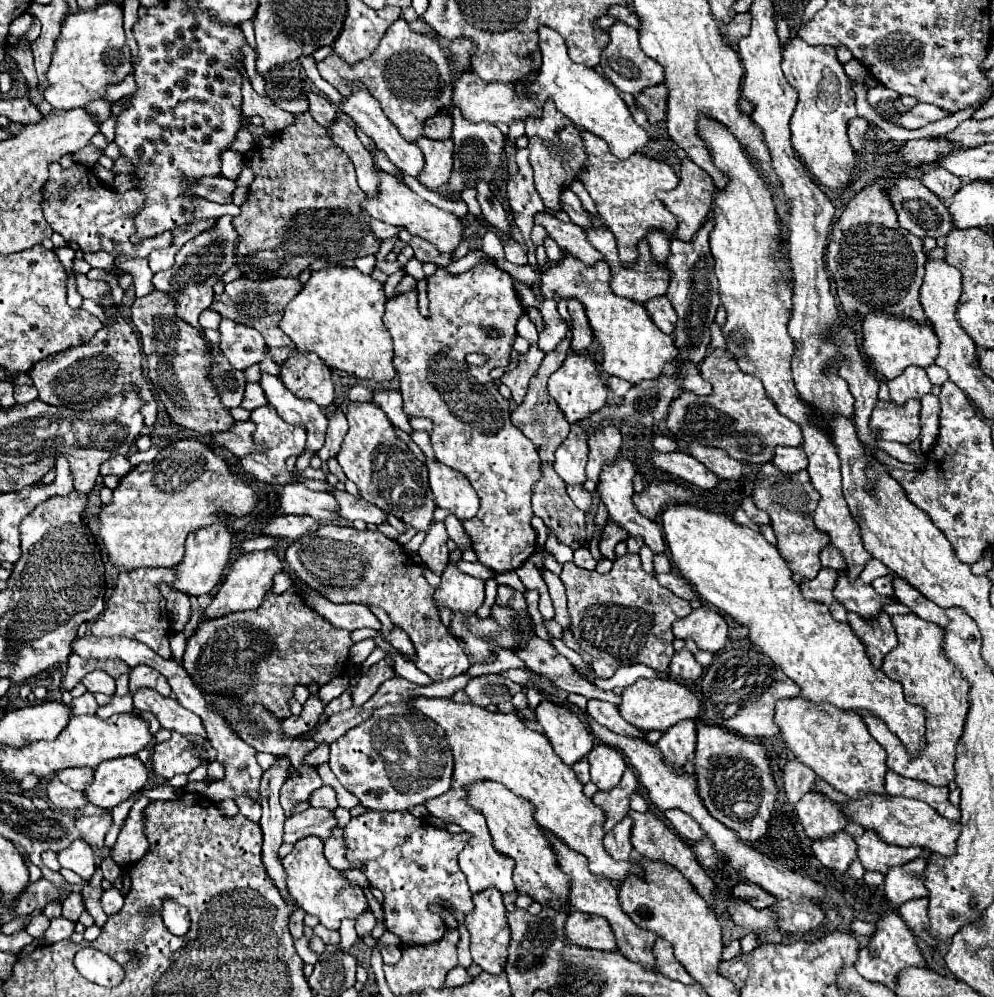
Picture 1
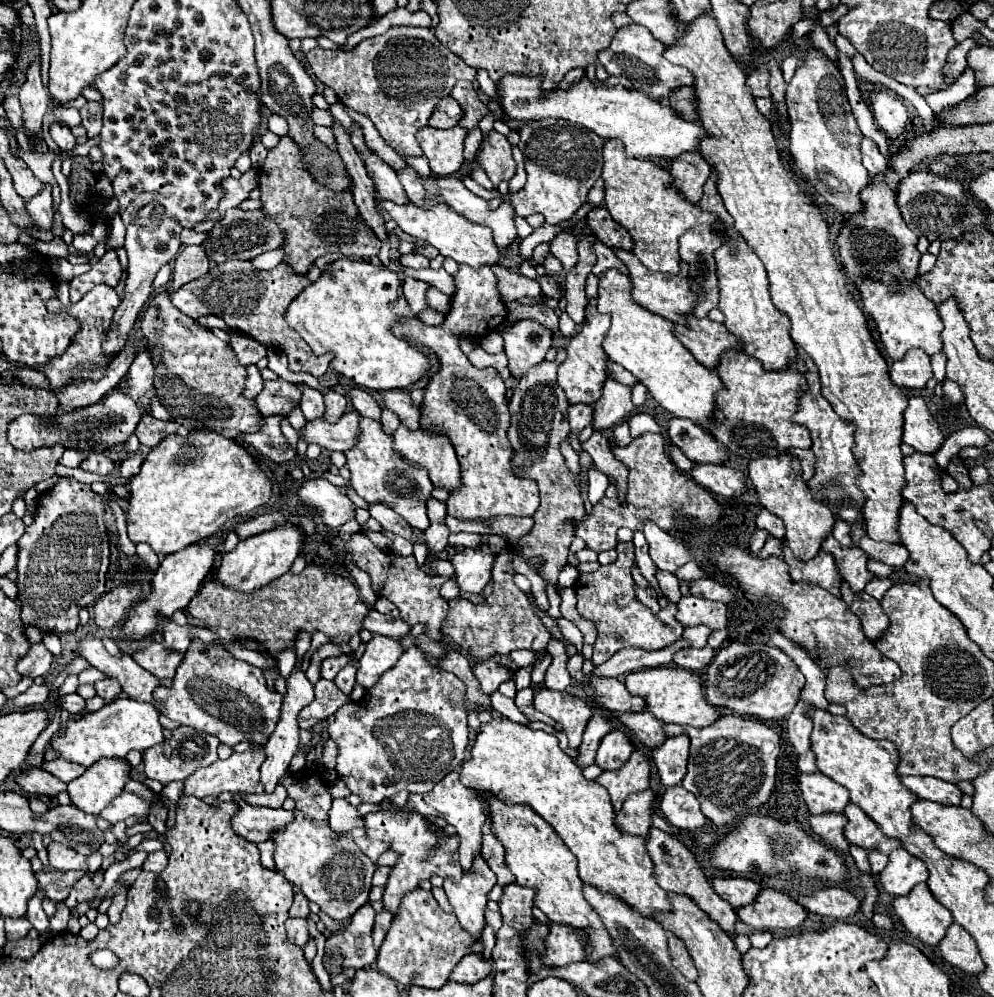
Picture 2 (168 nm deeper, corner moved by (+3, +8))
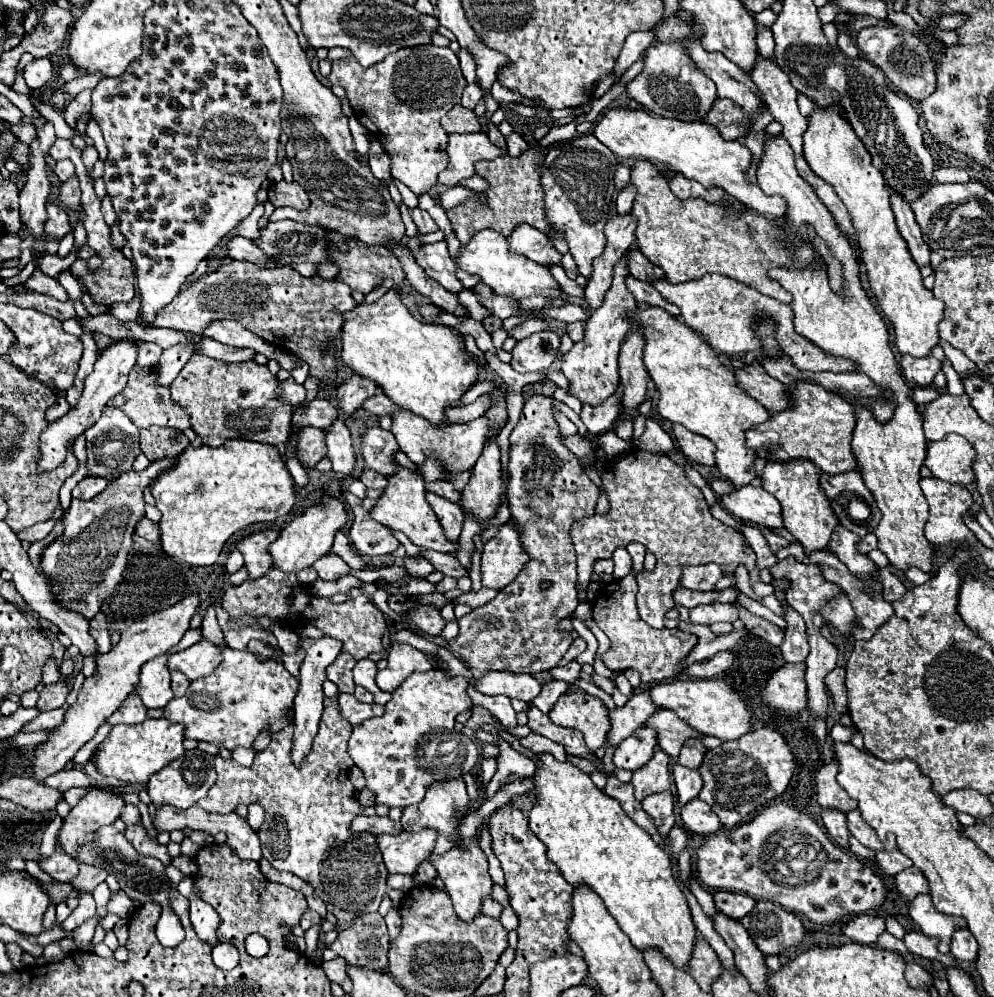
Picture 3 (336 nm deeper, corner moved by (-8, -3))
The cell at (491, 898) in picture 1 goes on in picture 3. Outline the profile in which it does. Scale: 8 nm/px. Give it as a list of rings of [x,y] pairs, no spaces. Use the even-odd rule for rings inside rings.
[[[465,838],[465,848],[453,846],[445,854],[429,854],[429,862],[435,866],[439,878],[443,880],[443,884],[445,884],[451,900],[453,900],[453,908],[455,908],[457,916],[465,922],[473,920],[481,912],[483,896],[491,894],[491,888],[493,888],[493,880],[487,872],[487,868],[489,868],[487,856],[479,848],[477,840],[475,838]]]

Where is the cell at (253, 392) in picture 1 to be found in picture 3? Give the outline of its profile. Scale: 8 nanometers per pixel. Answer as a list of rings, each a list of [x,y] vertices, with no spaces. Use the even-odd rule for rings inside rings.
[[[315,398],[307,410],[295,408],[293,414],[293,424],[303,424],[303,426],[315,426],[315,428],[331,428],[333,420],[339,418],[337,408],[329,400],[319,400]]]

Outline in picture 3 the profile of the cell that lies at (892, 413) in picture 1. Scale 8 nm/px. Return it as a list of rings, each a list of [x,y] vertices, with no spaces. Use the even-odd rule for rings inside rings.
[[[953,434],[941,442],[929,444],[925,466],[939,480],[959,486],[969,486],[975,480],[973,460],[977,460],[977,456],[969,446],[969,442]]]

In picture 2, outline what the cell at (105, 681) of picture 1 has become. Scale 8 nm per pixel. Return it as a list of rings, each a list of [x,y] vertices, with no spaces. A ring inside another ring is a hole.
[[[106,677],[106,679],[102,679],[102,681],[96,681],[94,687],[96,687],[96,693],[98,693],[100,697],[104,697],[106,701],[114,701],[116,695],[122,691],[120,685],[118,685],[118,681],[114,681],[112,677]]]

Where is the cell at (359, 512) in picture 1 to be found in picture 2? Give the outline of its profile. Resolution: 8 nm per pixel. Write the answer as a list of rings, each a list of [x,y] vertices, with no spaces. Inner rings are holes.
[[[368,505],[368,511],[370,511],[370,517],[374,517],[384,529],[392,531],[394,535],[402,535],[402,537],[406,537],[408,541],[414,543],[412,527],[406,521],[402,521],[402,517],[398,513],[394,513],[390,507],[386,507],[386,505]]]

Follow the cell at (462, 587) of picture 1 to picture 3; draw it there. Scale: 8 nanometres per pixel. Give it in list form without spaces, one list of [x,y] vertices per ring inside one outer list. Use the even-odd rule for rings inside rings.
[[[509,520],[507,524],[499,526],[497,534],[489,542],[485,542],[481,562],[483,586],[505,588],[509,582],[513,582],[513,578],[527,562],[529,554],[521,546],[513,520]]]

